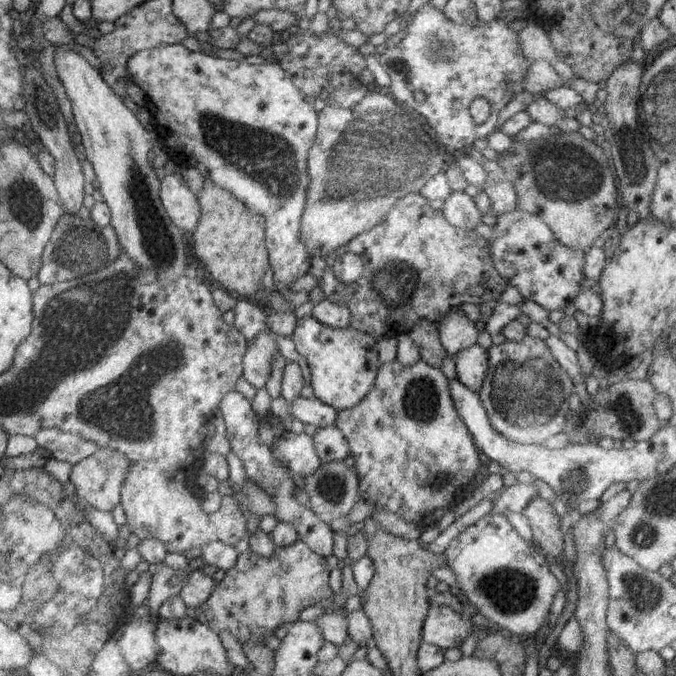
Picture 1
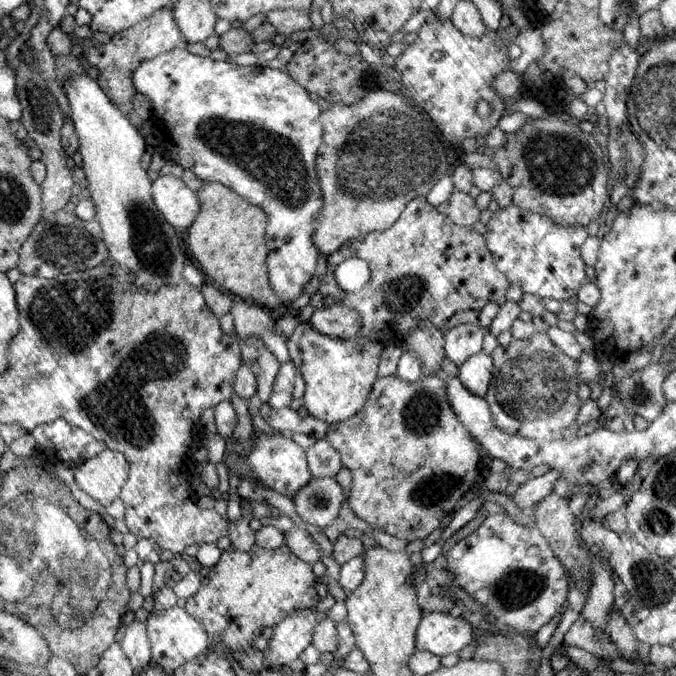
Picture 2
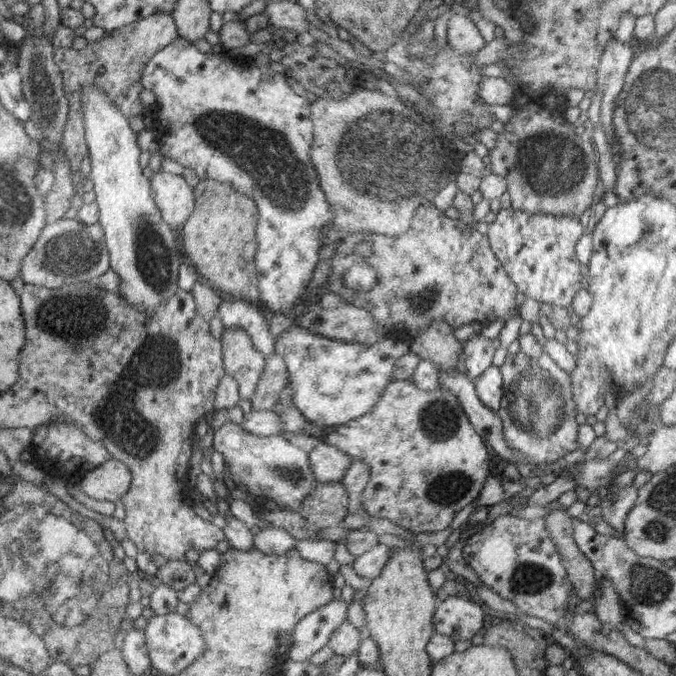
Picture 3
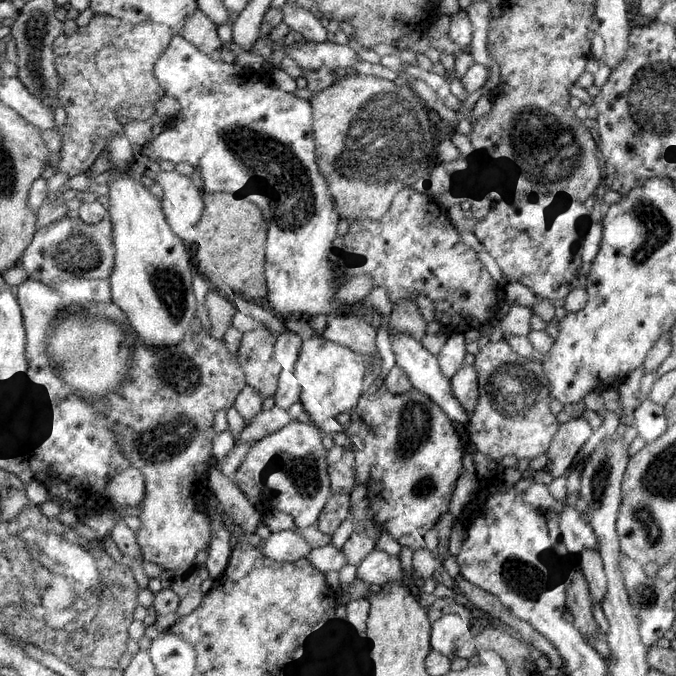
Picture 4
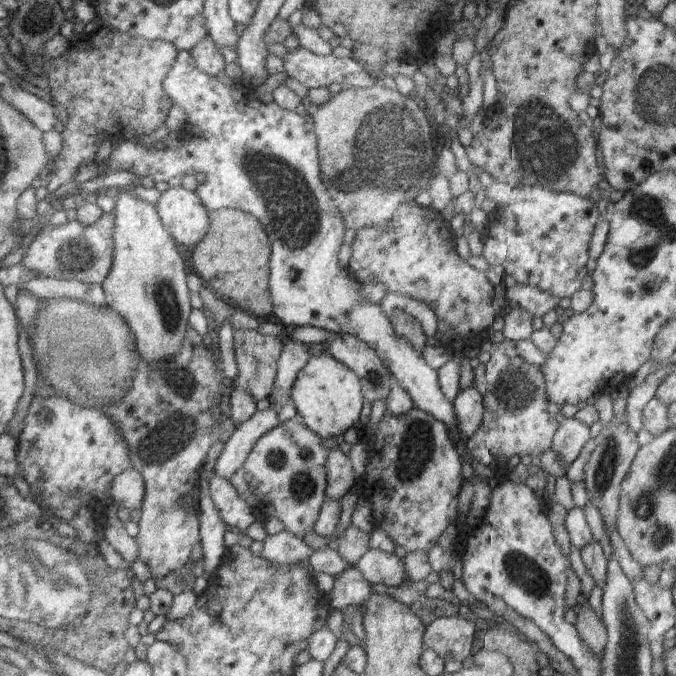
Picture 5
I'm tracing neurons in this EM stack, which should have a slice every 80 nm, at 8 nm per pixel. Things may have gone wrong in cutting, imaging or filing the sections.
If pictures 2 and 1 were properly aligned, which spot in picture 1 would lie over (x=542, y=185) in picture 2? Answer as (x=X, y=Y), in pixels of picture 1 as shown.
(x=543, y=188)

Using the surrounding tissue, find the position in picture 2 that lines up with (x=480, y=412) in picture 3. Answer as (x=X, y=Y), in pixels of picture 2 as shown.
(x=463, y=405)

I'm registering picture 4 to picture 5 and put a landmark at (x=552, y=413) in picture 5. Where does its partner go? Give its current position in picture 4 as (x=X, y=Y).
(x=548, y=413)

